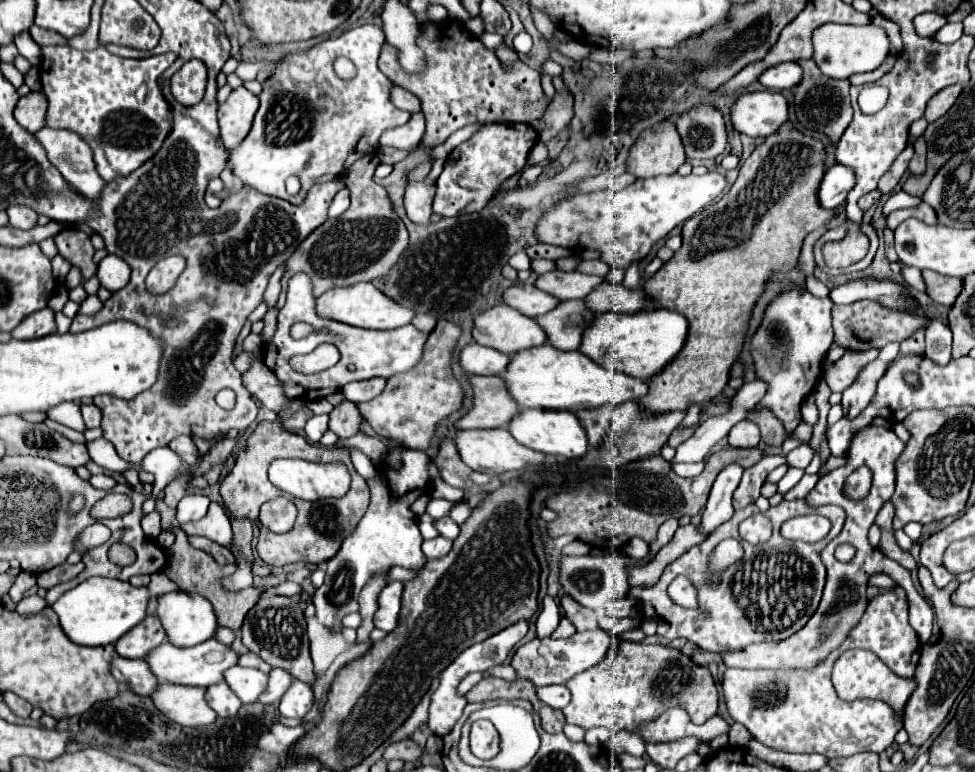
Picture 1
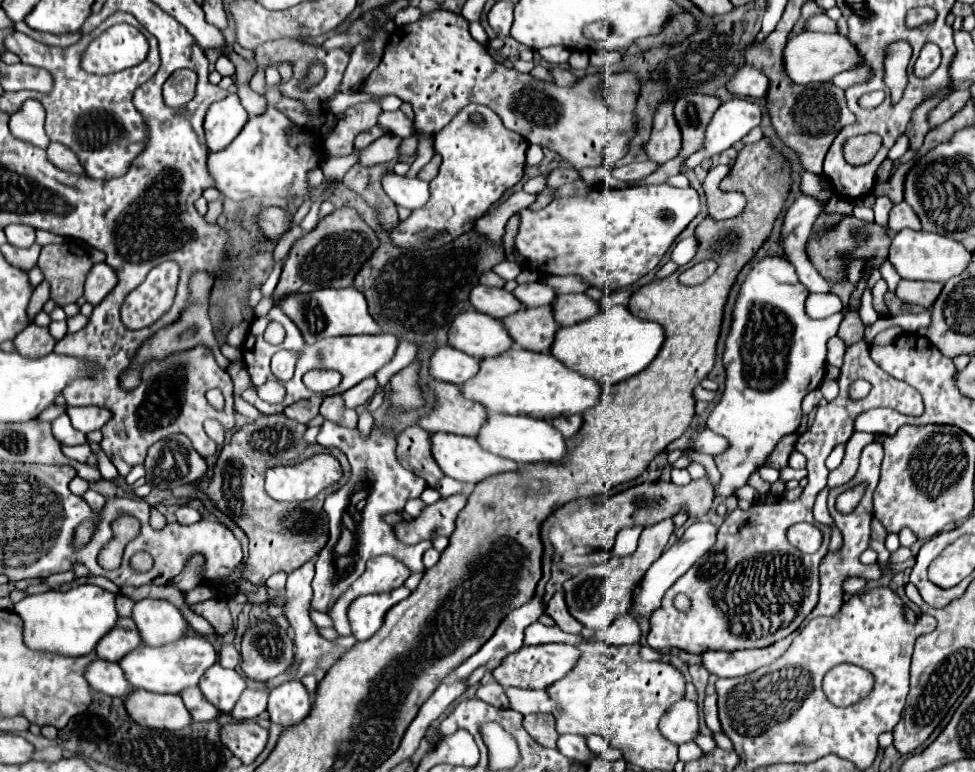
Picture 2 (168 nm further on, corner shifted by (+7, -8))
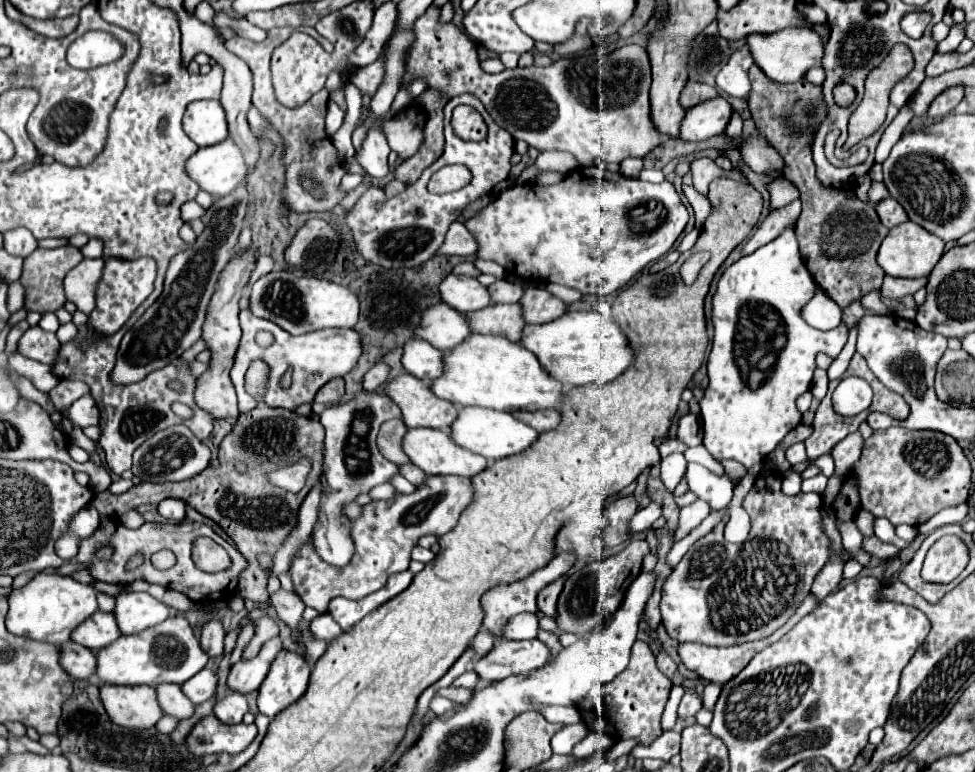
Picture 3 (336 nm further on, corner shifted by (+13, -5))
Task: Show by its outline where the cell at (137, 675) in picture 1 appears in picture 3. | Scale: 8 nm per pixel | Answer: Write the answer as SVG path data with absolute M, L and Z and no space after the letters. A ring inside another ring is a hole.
M66 642L66 646L60 646L60 666L70 674L70 678L86 680L96 670L96 656L86 646Z

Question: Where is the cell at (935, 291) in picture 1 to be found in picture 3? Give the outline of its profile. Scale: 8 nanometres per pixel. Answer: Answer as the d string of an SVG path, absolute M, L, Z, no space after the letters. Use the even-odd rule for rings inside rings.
M884 276L880 294L884 298L896 300L896 298L904 298L908 294L914 294L916 290L920 290L922 286L926 286L926 278L914 278L914 280L906 280L906 278L894 278L894 276Z

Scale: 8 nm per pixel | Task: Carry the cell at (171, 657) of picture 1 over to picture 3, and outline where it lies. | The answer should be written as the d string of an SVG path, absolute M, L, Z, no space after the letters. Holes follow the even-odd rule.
M180 614L166 618L166 622L152 626L142 634L120 636L110 646L98 650L96 658L98 658L98 670L96 670L98 680L106 684L124 684L124 686L134 684L158 686L164 682L182 684L194 674L198 674L208 662L208 654L202 652L200 642L196 640L188 620Z

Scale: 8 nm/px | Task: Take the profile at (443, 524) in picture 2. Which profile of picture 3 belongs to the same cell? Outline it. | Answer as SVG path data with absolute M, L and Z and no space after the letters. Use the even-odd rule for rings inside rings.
M426 476L424 484L416 486L412 494L396 492L390 500L372 500L370 504L362 506L360 518L352 520L350 534L354 538L354 556L346 566L338 568L322 562L322 558L318 558L318 552L314 550L312 540L300 546L290 562L294 592L302 598L306 606L324 614L328 612L328 602L332 598L344 597L358 601L380 590L390 574L408 568L410 552L422 536L444 536L456 526L460 514L470 506L472 496L474 488L470 478Z

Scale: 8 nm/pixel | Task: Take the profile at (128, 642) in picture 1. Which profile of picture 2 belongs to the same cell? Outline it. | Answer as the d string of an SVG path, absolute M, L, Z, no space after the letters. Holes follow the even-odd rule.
M118 619L118 625L112 629L112 633L102 637L102 641L96 645L96 653L104 661L120 661L140 645L142 637L136 629L136 623L132 619Z

